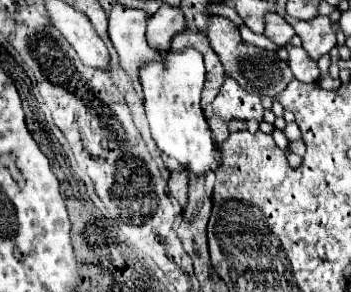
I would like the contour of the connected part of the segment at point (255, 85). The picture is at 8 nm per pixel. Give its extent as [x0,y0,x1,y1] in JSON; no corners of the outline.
[207,17,293,97]

